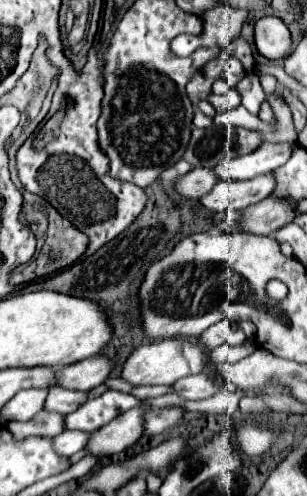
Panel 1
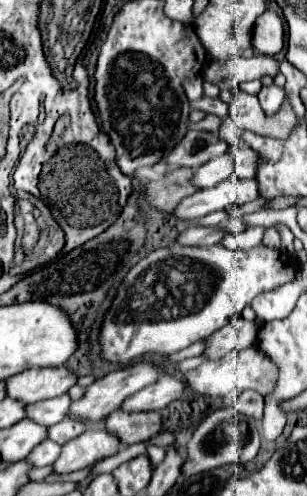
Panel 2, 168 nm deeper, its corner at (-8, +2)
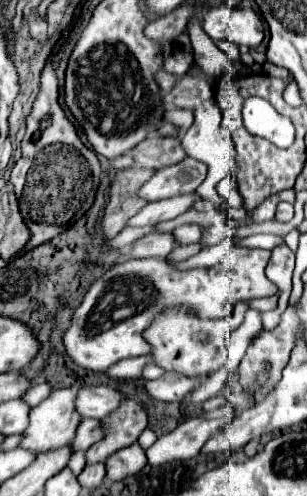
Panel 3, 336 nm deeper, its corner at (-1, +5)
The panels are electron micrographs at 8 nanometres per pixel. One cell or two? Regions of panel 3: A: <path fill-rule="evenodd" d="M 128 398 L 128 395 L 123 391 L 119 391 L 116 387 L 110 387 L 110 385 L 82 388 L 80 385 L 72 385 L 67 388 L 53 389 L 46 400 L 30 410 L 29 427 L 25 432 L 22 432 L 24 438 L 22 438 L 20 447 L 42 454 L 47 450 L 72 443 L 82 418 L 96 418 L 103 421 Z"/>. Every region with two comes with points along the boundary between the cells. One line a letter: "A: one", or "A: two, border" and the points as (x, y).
A: two, border (81, 388), (75, 398), (75, 410), (82, 417)

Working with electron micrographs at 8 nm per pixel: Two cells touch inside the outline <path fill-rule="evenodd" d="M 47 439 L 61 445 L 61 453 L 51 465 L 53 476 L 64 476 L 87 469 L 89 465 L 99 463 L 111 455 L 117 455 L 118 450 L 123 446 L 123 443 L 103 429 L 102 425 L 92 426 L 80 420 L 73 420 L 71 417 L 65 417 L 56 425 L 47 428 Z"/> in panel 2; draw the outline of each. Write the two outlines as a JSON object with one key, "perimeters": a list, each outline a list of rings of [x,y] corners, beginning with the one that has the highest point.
{"perimeters":[[[[65,417],[56,425],[47,428],[47,439],[61,445],[67,443],[68,440],[81,435],[86,429],[91,429],[91,424],[85,424],[80,420],[73,420],[71,417]]],[[[102,425],[86,429],[81,435],[62,444],[61,453],[52,463],[52,475],[64,476],[75,471],[87,469],[89,465],[117,455],[123,443],[113,437]]]]}

